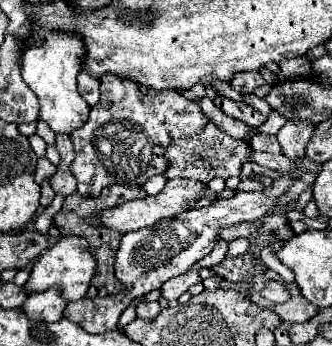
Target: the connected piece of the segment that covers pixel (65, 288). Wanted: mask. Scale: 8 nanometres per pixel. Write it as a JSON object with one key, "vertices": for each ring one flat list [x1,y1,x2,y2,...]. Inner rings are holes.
{"vertices":[[62,236,58,240,58,244,44,250,42,256,34,262,32,274,30,274,28,282,24,284,24,288,28,294,32,294,32,292,44,292,50,286,58,286,62,298,80,300,80,298,84,298,84,294,90,286,94,270,96,270,96,262,94,262,94,256,90,254,88,242,80,236]]}

